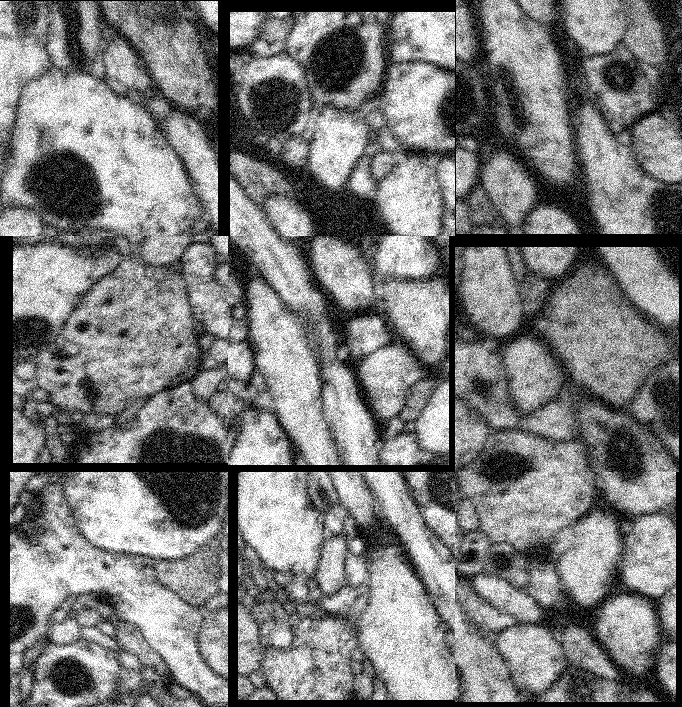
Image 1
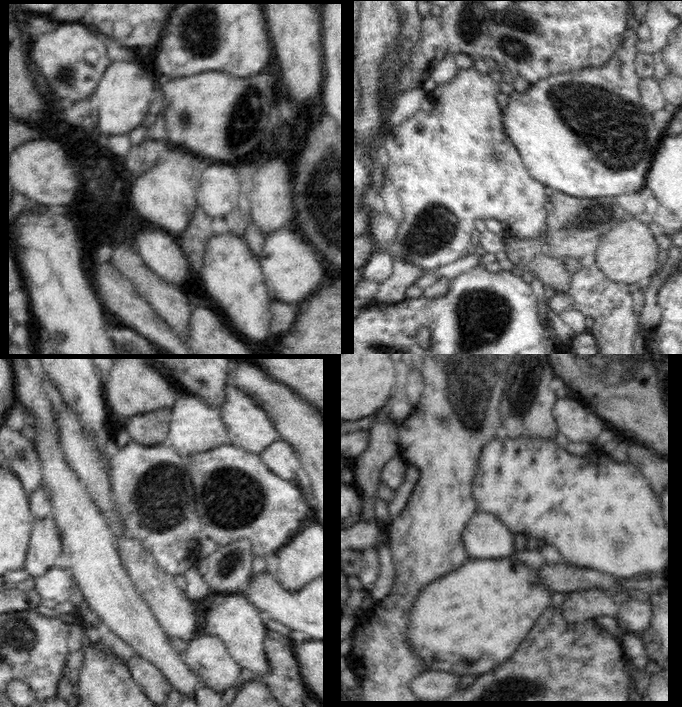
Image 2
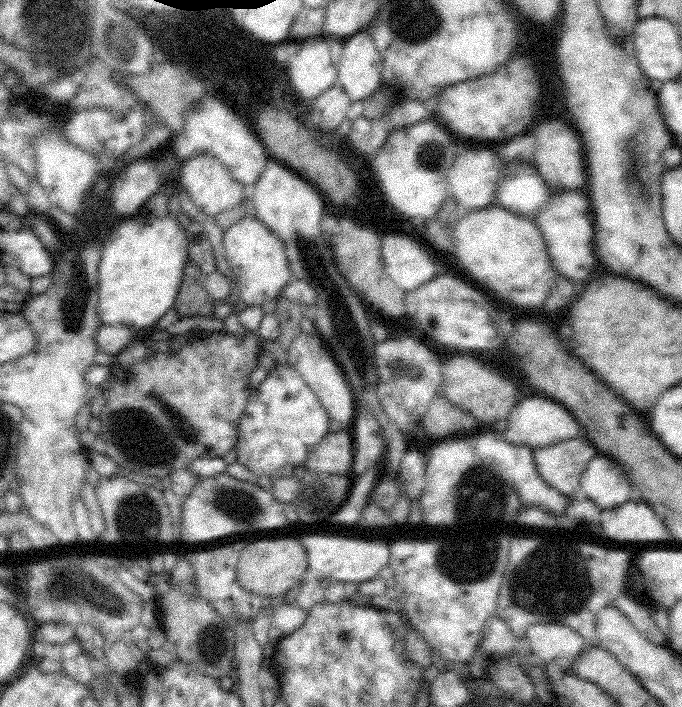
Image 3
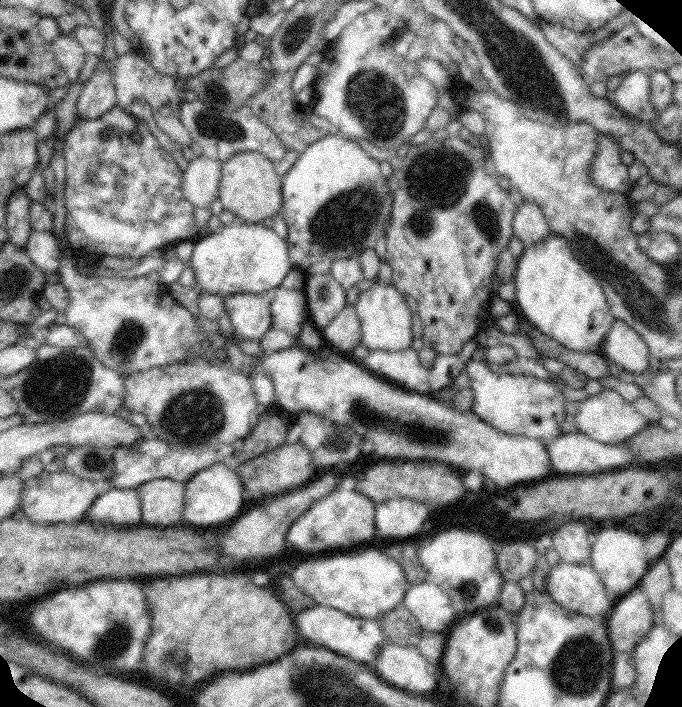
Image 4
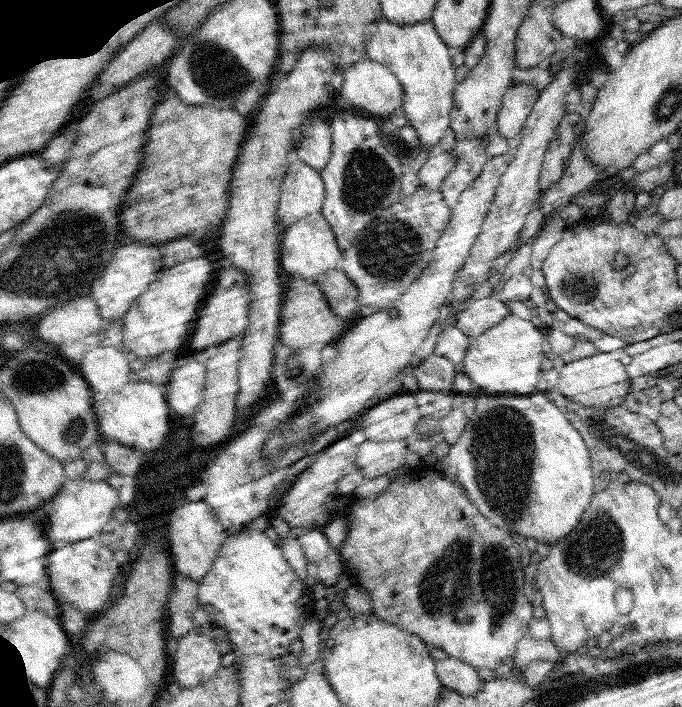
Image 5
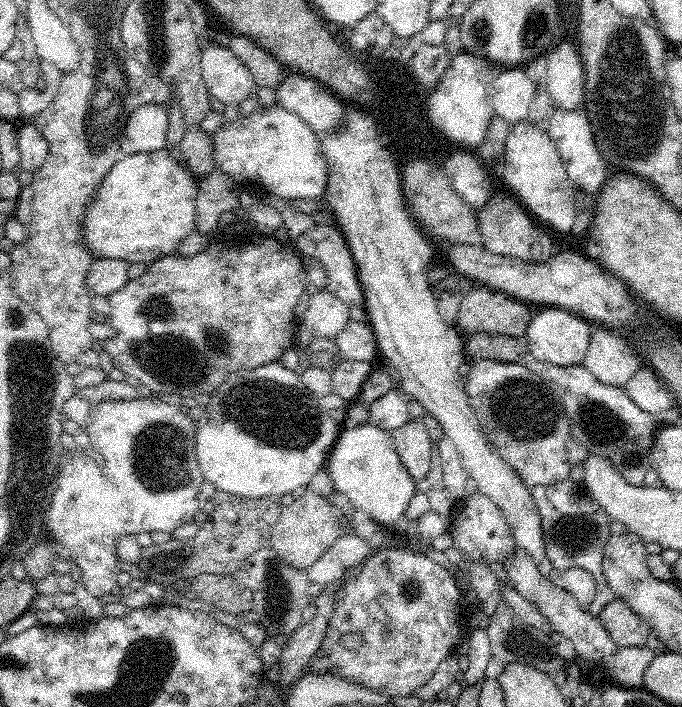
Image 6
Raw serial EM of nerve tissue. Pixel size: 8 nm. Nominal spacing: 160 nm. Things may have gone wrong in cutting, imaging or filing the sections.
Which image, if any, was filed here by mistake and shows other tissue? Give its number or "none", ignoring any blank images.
none

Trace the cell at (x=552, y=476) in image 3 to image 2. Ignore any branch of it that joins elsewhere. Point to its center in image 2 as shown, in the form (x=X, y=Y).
(x=249, y=428)

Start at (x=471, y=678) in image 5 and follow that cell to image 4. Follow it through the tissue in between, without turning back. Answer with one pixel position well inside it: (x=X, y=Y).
(x=529, y=225)

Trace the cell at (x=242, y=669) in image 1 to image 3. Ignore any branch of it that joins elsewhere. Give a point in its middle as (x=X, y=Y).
(x=274, y=564)

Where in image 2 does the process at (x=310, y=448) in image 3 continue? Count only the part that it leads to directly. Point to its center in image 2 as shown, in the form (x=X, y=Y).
(x=662, y=25)

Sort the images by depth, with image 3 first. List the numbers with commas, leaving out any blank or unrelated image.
3, 4, 6, 5, 2, 1

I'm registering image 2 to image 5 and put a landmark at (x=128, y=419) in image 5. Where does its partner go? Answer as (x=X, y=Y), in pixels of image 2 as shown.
(x=168, y=175)

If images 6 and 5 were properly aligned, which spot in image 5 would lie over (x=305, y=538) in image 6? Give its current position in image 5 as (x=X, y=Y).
(x=589, y=378)

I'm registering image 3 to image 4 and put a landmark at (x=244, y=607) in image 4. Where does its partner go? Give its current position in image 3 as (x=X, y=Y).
(x=603, y=334)

